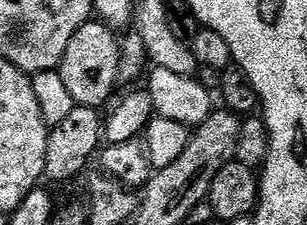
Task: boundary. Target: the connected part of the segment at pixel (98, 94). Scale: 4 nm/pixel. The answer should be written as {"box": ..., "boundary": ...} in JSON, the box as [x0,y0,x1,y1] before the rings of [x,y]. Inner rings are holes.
{"box":[59,20,121,108],"boundary":[[[100,20],[84,22],[79,32],[71,36],[71,44],[67,44],[67,52],[63,52],[63,60],[59,69],[67,89],[71,91],[71,96],[78,106],[101,108],[114,97],[113,89],[118,89],[119,86],[117,77],[120,59],[121,42],[118,35]]]}

